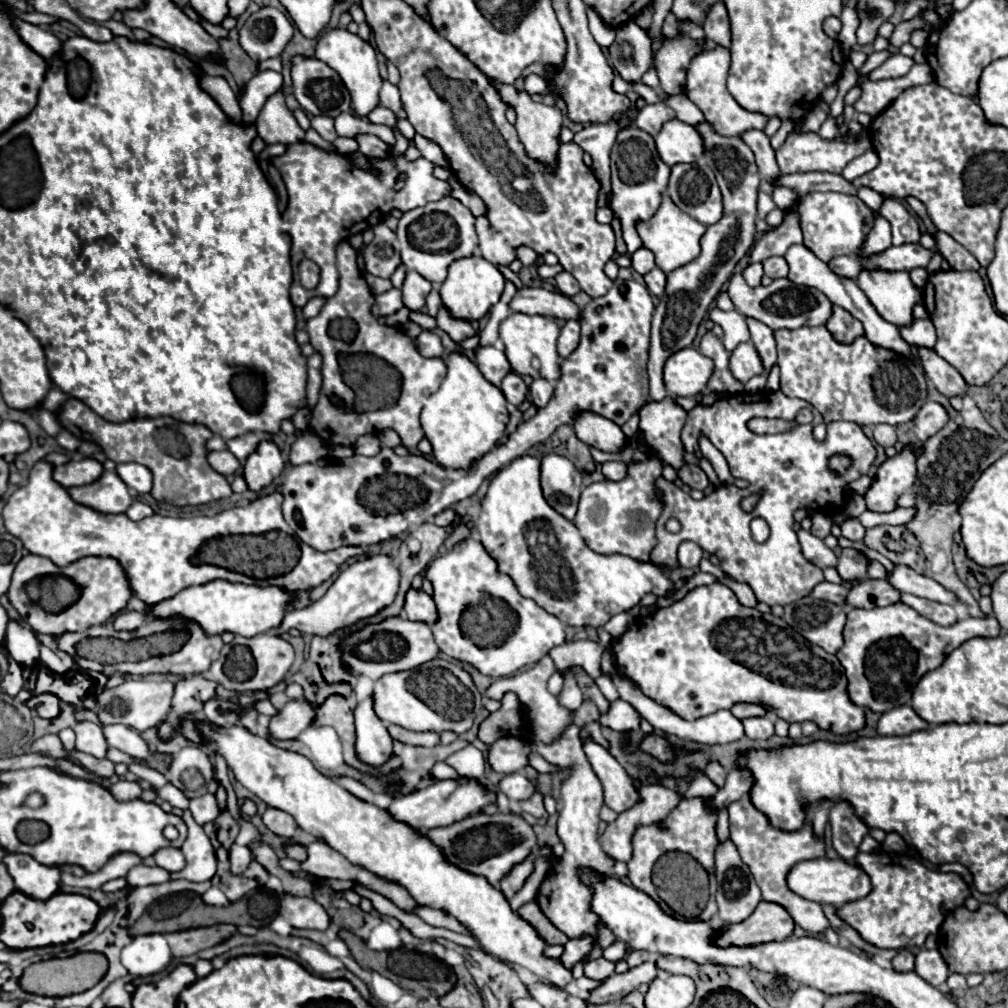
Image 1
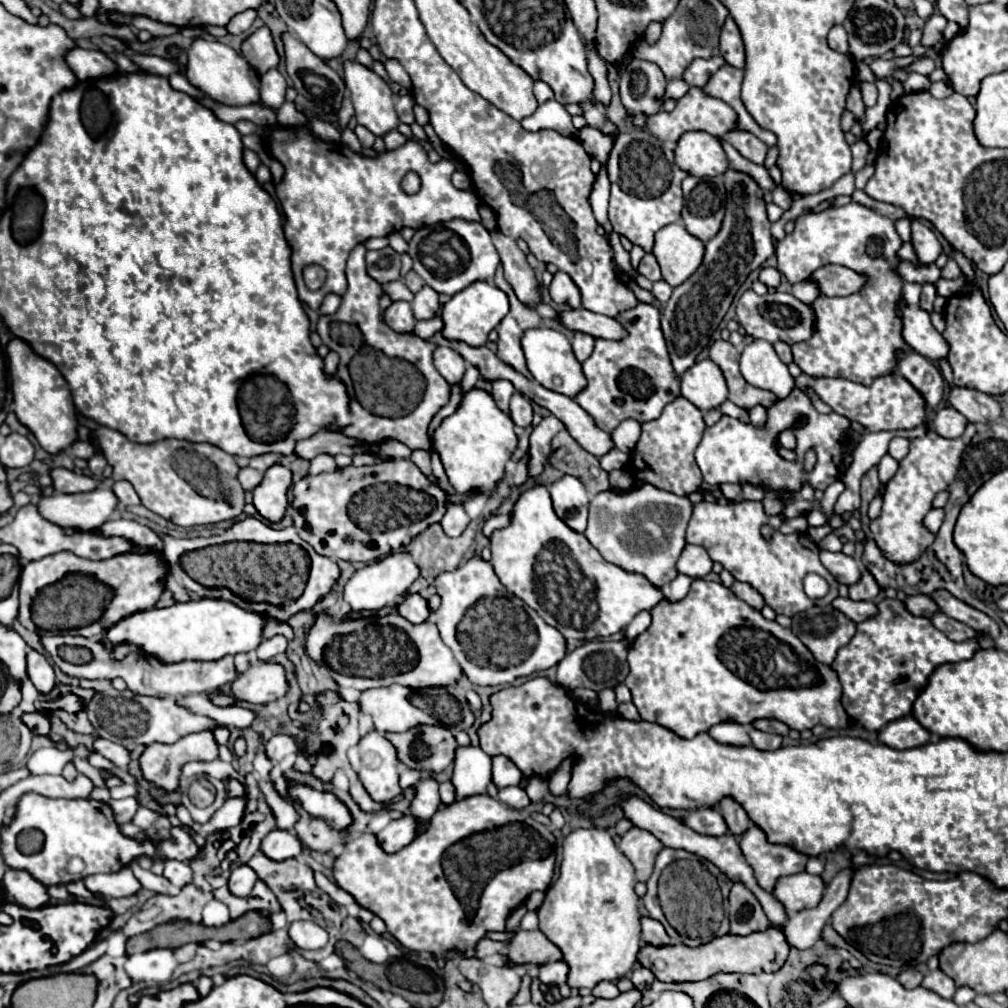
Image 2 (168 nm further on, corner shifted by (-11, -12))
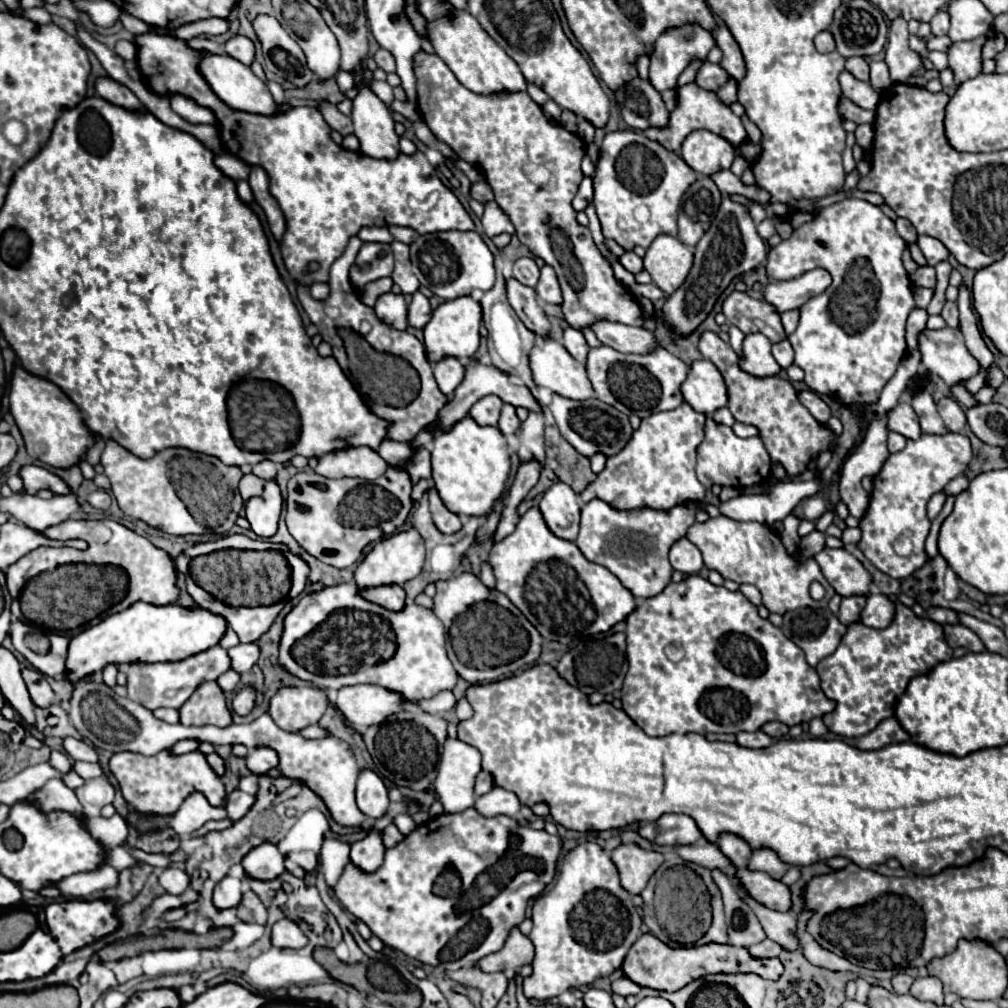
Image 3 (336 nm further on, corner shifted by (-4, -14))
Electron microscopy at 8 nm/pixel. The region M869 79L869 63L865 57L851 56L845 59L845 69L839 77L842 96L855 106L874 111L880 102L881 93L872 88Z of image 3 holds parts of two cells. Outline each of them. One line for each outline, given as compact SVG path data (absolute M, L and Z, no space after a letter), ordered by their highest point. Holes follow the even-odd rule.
M851 56L850 58L845 59L845 70L861 82L869 83L869 63L865 57Z
M843 70L839 77L841 93L844 98L859 106L864 110L875 110L880 102L881 93L876 92L872 85L866 82L861 82L849 74L847 70Z

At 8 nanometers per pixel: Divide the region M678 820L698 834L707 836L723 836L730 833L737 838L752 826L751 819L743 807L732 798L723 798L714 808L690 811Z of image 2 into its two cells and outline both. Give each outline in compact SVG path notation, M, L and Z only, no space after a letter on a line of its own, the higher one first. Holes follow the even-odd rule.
M723 798L718 807L720 815L723 816L724 824L727 824L728 833L735 835L736 838L743 835L752 826L751 819L743 807L732 798Z
M718 806L690 811L689 814L685 814L683 818L678 818L678 820L698 834L707 836L728 834L727 824L724 824L723 816L720 815Z

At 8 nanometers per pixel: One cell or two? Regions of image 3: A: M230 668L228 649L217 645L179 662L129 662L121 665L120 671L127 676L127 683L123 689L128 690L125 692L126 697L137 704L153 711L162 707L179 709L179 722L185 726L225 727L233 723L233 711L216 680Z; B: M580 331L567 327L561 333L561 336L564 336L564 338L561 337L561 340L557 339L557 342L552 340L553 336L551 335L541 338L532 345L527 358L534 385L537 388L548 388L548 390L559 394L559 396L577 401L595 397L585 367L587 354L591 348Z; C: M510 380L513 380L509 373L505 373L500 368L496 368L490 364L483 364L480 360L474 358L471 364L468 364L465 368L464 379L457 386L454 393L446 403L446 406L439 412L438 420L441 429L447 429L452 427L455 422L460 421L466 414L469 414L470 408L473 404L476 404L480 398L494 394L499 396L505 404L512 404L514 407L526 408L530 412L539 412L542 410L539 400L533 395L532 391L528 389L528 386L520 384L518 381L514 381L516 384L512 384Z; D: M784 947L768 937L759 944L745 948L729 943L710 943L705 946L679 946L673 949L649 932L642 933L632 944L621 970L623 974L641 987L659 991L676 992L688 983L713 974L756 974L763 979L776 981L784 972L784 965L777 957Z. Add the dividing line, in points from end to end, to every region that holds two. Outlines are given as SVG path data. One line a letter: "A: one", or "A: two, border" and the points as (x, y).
A: two, border (215, 681), (204, 681), (179, 709)
B: two, border (561, 340), (560, 342), (563, 347), (577, 361), (584, 363)
C: one
D: two, border (748, 948), (747, 950), (753, 956), (776, 957)

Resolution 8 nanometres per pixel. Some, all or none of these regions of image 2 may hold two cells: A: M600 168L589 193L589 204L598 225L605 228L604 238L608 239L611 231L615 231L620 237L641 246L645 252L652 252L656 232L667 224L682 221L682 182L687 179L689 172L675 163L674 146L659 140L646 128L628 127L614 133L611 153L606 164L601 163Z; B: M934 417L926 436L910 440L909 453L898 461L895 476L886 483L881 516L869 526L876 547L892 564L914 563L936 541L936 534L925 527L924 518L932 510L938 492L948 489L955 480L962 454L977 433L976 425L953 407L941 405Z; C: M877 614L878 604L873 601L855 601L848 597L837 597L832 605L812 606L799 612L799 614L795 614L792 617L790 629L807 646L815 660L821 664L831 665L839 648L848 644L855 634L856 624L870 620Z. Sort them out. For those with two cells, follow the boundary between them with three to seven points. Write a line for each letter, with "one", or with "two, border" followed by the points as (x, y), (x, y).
A: two, border (606, 164), (605, 167), (610, 184), (607, 217), (612, 230)
B: two, border (968, 422), (961, 435), (954, 438), (944, 437), (932, 428)
C: two, border (832, 605), (844, 613), (856, 623)

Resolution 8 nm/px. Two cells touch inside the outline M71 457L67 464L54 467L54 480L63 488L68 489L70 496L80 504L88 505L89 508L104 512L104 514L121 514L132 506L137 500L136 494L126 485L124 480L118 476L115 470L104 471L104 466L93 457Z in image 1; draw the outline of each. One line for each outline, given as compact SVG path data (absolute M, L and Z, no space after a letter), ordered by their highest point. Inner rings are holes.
M71 457L67 464L54 467L54 480L60 483L63 488L83 487L92 484L100 479L104 466L93 457Z
M115 470L103 471L100 479L83 487L68 489L70 496L80 504L104 512L104 514L121 514L137 500L136 494L118 476Z

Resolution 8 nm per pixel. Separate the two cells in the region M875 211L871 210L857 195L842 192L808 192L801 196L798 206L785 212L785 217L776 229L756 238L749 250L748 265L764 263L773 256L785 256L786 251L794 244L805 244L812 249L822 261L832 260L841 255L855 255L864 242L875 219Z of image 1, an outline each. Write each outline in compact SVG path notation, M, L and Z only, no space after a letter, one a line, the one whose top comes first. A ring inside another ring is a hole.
M834 191L808 192L799 198L796 209L800 216L803 244L827 262L841 255L855 255L876 215L857 195Z
M797 209L785 212L785 217L776 229L764 233L756 238L749 250L748 265L764 263L773 256L785 256L786 251L794 244L803 243L804 236L801 229L800 216Z

